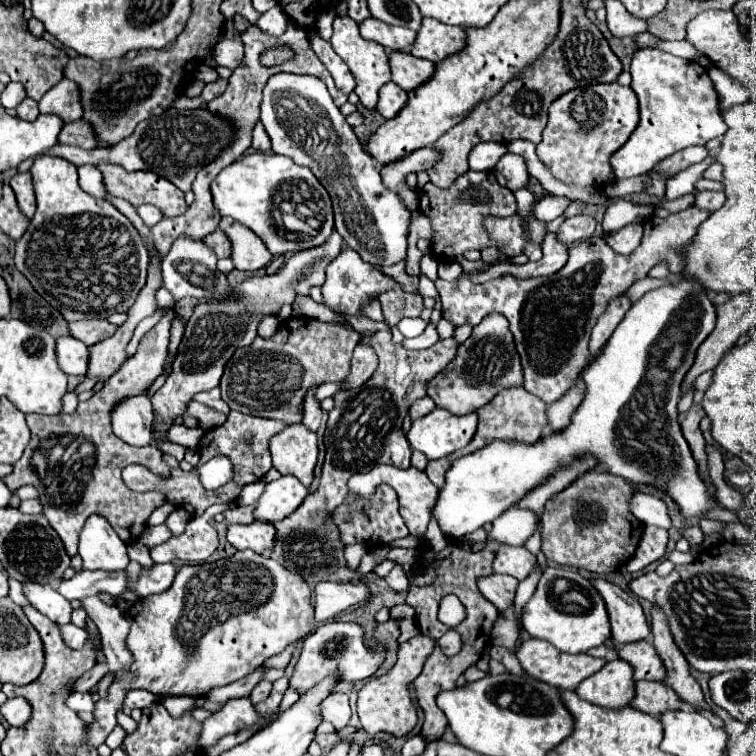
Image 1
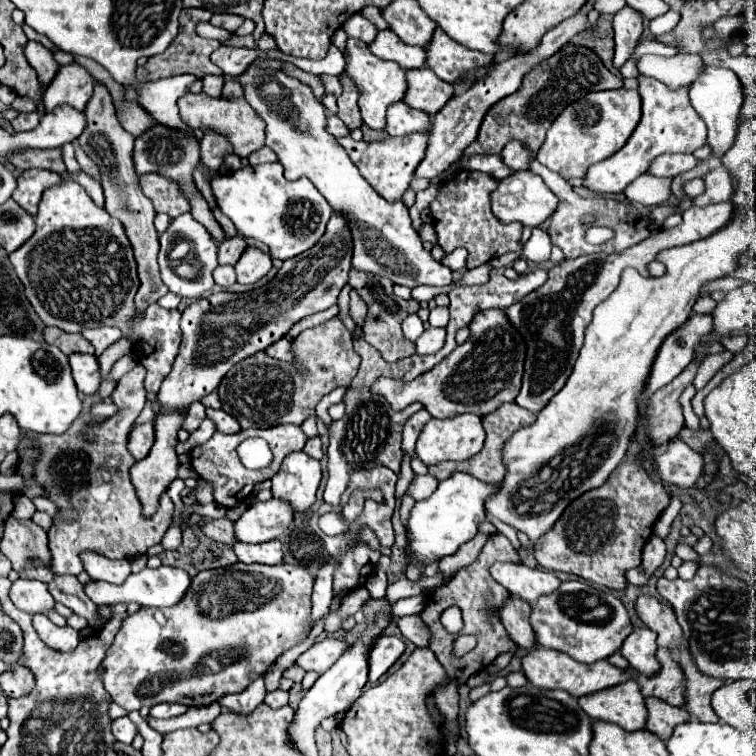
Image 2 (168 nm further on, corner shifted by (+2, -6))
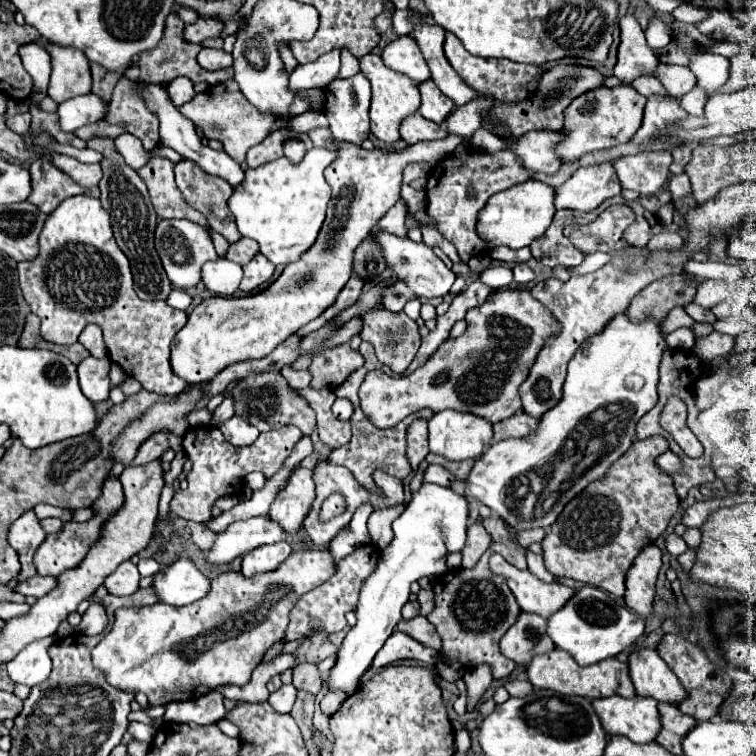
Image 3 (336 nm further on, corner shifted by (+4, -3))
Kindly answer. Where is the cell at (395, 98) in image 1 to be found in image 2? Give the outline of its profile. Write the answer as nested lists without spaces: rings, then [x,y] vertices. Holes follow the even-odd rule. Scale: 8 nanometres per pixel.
[[[400,100],[388,108],[384,130],[390,136],[404,136],[404,134],[412,134],[418,130],[428,130],[430,124],[432,124],[432,118],[426,112],[414,110]]]

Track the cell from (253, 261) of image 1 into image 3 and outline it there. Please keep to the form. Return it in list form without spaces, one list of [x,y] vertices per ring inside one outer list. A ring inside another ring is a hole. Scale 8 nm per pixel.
[[[256,255],[256,259],[244,265],[244,279],[240,283],[240,291],[252,293],[256,287],[266,283],[274,275],[274,269],[276,267],[264,255]]]

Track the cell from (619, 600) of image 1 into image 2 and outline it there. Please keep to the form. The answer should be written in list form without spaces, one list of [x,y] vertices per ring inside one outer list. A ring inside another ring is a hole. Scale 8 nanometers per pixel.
[[[634,628],[620,648],[620,654],[630,662],[630,666],[642,674],[658,672],[660,666],[656,662],[654,652],[656,652],[656,634],[650,632],[648,628]]]

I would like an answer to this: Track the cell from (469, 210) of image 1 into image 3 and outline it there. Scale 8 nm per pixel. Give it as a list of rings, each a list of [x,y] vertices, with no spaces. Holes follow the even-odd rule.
[[[470,145],[456,147],[446,159],[434,165],[432,173],[428,175],[426,213],[434,221],[434,227],[444,235],[444,239],[456,247],[462,263],[468,263],[470,257],[484,251],[484,243],[480,243],[480,237],[476,235],[478,211],[492,195],[510,189],[522,181],[530,181],[532,177],[534,171],[526,169],[514,151],[504,149],[492,155]]]

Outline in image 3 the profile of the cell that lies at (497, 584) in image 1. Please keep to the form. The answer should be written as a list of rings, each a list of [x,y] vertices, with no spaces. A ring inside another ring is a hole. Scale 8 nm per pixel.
[[[522,613],[516,625],[500,639],[500,651],[520,667],[528,667],[536,655],[550,653],[554,649],[552,639],[546,635],[546,621],[538,615]]]

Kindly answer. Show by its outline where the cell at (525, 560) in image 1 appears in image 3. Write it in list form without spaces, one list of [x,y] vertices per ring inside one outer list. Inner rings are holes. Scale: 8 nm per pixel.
[[[492,555],[490,569],[492,573],[502,575],[506,579],[522,611],[536,613],[544,619],[548,619],[554,611],[562,609],[566,601],[576,593],[574,589],[562,583],[550,583],[550,585],[542,583],[536,575],[532,575],[530,571],[520,571],[512,567],[500,555]]]

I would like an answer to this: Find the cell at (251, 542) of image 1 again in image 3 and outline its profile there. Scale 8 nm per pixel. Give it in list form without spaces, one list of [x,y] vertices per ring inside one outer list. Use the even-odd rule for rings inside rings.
[[[278,541],[276,545],[264,545],[258,547],[256,551],[250,551],[242,559],[242,575],[252,577],[256,573],[266,573],[274,571],[280,567],[280,563],[286,561],[286,557],[292,553],[292,547],[284,541]]]

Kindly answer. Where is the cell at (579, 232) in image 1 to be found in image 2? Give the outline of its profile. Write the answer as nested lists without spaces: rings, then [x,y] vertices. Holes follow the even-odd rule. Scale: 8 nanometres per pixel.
[[[592,226],[592,228],[586,230],[584,238],[588,242],[592,242],[592,244],[604,244],[604,242],[608,242],[608,240],[614,238],[614,230],[606,228],[606,226]]]

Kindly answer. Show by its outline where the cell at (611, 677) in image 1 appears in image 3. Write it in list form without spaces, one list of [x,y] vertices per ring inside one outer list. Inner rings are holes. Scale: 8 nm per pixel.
[[[612,695],[592,703],[608,735],[624,735],[642,745],[652,743],[662,729],[658,703],[652,703],[652,699],[640,699],[640,695],[632,699]]]

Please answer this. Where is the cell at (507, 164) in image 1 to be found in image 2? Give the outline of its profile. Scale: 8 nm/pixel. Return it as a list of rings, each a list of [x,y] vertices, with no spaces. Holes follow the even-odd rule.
[[[518,170],[510,174],[508,178],[498,180],[498,188],[490,194],[492,200],[492,210],[502,222],[522,222],[524,226],[538,226],[542,224],[556,206],[556,196],[550,192],[550,188],[544,184],[544,180],[536,174],[530,174],[528,170]]]

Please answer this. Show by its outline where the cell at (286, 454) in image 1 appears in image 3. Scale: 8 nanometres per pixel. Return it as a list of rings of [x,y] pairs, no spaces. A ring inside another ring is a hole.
[[[298,467],[292,473],[286,489],[282,489],[276,495],[276,501],[272,503],[268,517],[276,521],[286,533],[298,533],[314,499],[316,491],[312,481],[312,471]]]

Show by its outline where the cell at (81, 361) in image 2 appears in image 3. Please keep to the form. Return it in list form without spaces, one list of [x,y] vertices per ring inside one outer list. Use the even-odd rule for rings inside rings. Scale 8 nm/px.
[[[88,357],[84,359],[84,363],[78,365],[78,379],[80,379],[80,387],[82,393],[92,401],[106,401],[110,395],[110,359],[96,359],[96,357]]]

